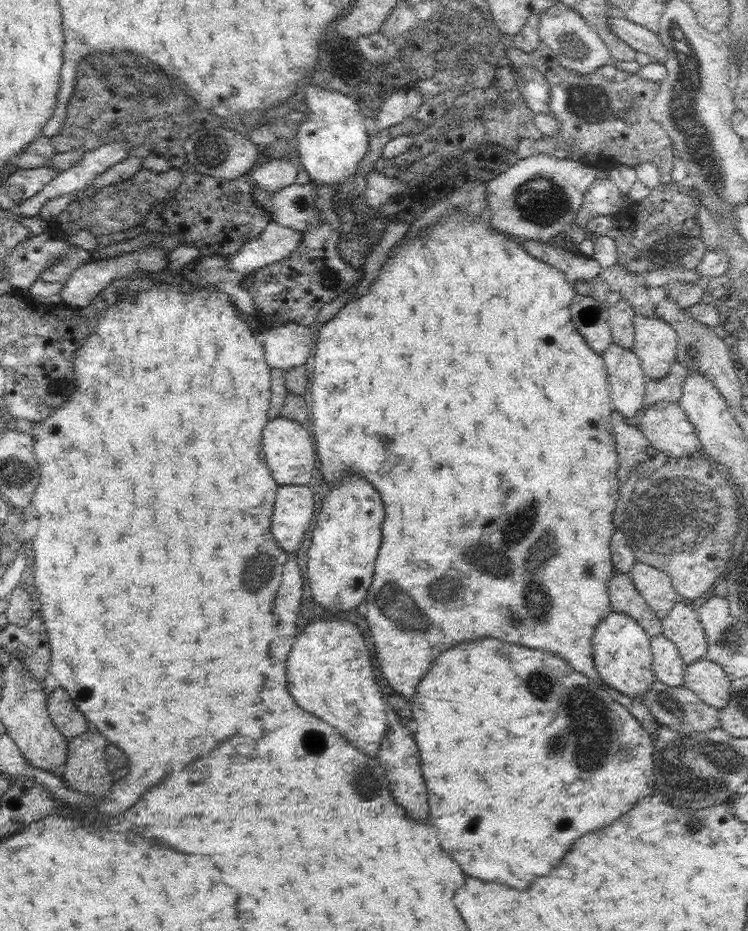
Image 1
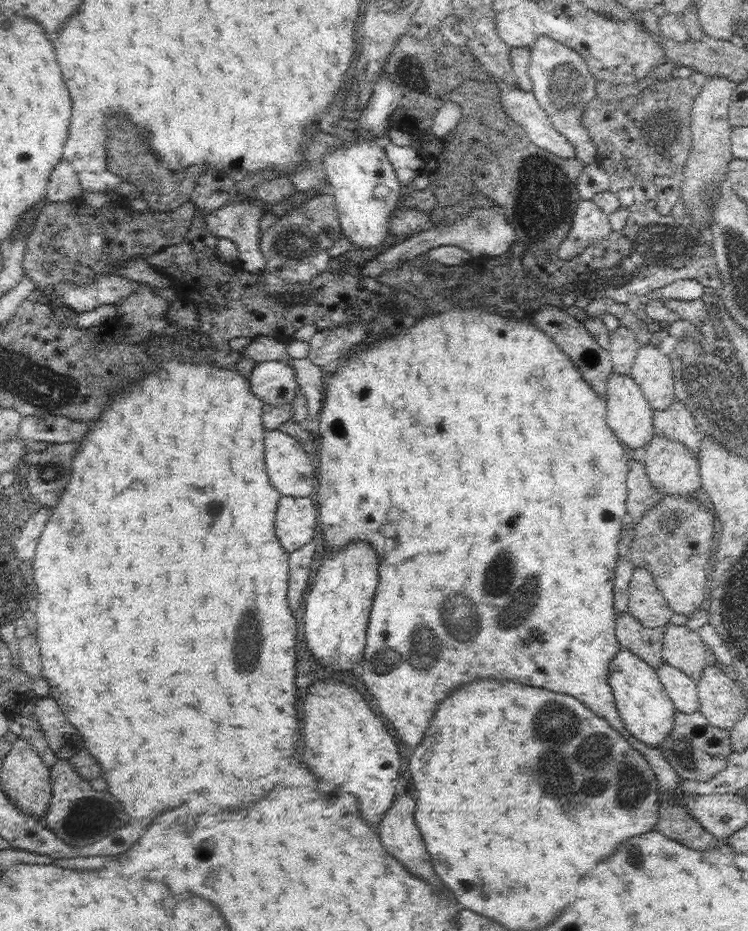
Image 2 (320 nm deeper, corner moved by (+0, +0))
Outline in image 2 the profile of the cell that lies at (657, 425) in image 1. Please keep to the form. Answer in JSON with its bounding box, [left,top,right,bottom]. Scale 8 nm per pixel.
[645,434,701,496]

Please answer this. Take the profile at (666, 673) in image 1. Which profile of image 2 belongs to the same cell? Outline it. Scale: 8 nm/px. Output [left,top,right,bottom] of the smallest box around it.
[657,662,699,714]

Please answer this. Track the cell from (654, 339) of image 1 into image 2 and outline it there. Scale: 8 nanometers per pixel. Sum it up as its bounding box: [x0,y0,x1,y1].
[630,345,674,410]

